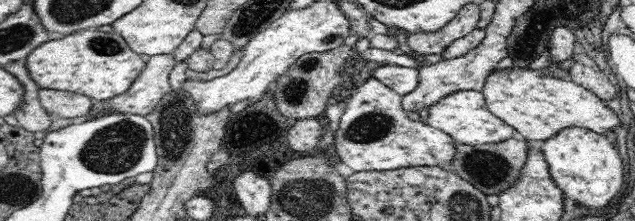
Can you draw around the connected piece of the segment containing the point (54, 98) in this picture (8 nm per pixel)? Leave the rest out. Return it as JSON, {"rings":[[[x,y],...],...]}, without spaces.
{"rings":[[[39,89],[37,97],[49,113],[57,113],[61,117],[71,117],[75,120],[87,115],[95,102],[87,95],[55,89]]]}

